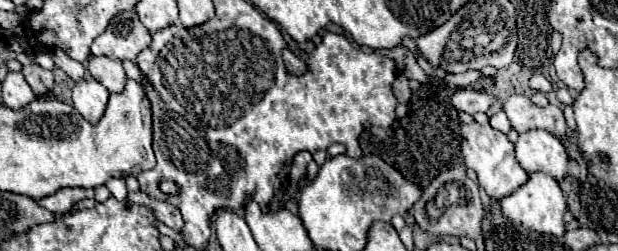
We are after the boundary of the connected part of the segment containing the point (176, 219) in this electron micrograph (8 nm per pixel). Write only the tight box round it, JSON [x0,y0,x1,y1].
[127,192,185,232]

